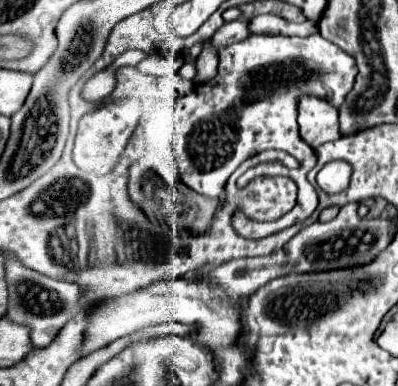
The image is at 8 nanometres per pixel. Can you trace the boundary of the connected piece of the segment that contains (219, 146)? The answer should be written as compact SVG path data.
M249 35L245 41L239 41L235 45L227 45L223 49L219 49L219 73L213 81L209 83L203 83L203 85L197 85L189 95L177 99L175 103L175 111L173 111L173 117L171 117L171 127L169 127L169 145L173 145L173 151L175 151L175 159L177 159L177 165L179 165L179 171L181 171L181 181L191 187L193 191L197 191L199 195L205 195L205 197L221 197L223 195L223 189L225 189L225 183L227 179L231 177L231 173L249 157L261 153L261 151L267 151L267 149L279 149L279 151L285 151L289 155L293 155L297 161L299 161L299 169L303 169L305 173L311 171L317 163L317 157L315 157L315 151L299 137L299 129L297 129L297 123L295 123L295 97L301 97L303 93L315 93L315 97L327 97L327 101L331 101L335 107L339 107L343 103L343 97L351 91L351 85L355 83L355 59L353 57L347 57L347 53L343 53L337 45L331 45L331 41L325 41L321 35L309 35L309 37L285 37L285 35Z

